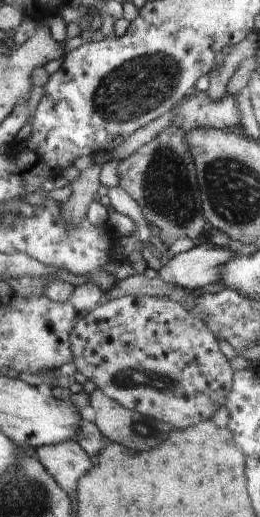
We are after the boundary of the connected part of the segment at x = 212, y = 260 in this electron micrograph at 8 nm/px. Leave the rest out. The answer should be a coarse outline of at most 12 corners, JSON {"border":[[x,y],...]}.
{"border":[[208,238],[178,248],[158,276],[185,291],[219,283],[234,254]]}

